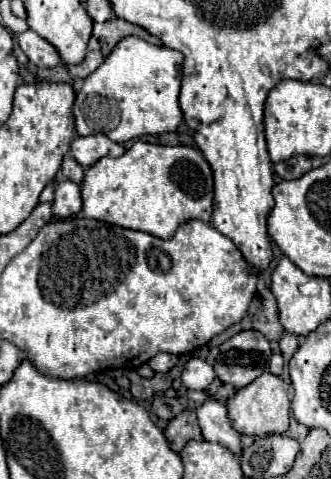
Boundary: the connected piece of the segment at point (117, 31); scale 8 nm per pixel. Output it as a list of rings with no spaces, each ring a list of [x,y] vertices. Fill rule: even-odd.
[[[113,16],[111,20],[107,20],[107,22],[103,22],[103,24],[95,24],[95,26],[93,26],[93,36],[99,40],[101,52],[103,52],[105,56],[107,56],[107,54],[113,50],[113,46],[115,46],[121,38],[125,38],[125,36],[139,36],[139,38],[155,44],[155,46],[161,44],[161,40],[155,38],[155,36],[151,36],[147,30],[143,30],[143,28],[139,28],[137,24],[131,24],[131,22],[127,22],[127,20],[121,20],[121,18],[117,18],[117,16]]]

